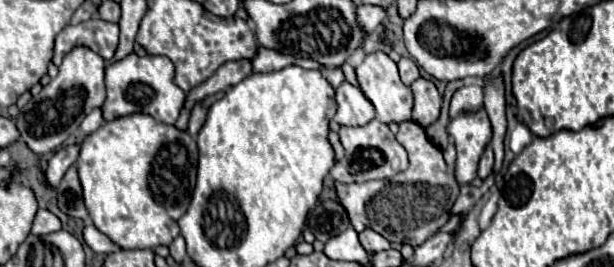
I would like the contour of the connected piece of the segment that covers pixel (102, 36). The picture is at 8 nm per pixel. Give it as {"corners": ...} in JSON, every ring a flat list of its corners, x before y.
{"corners":[[90,19,78,25,66,25,56,37,52,59,54,65,60,65,64,55,78,45,86,45,94,49,94,53,98,53,104,61,110,61,118,47,118,25,102,19]]}

